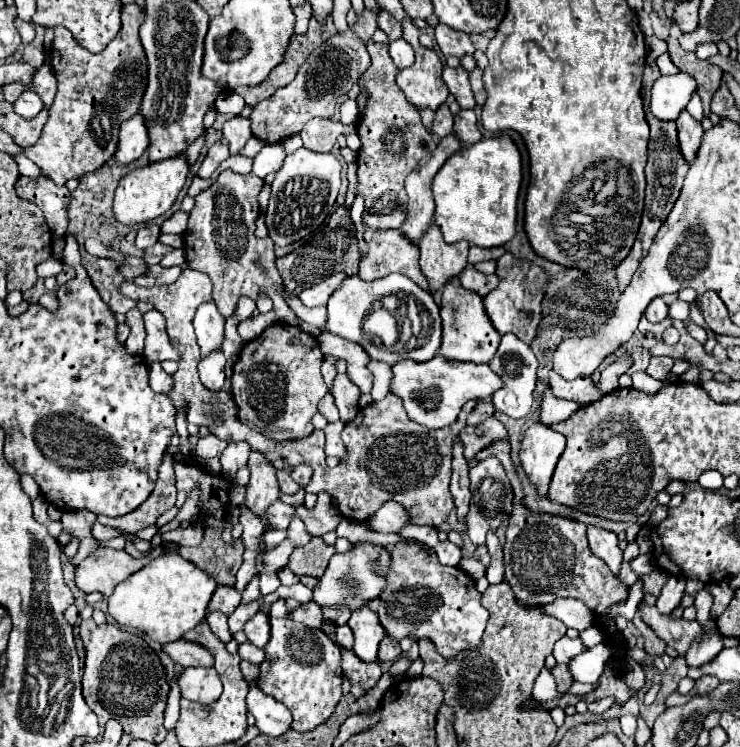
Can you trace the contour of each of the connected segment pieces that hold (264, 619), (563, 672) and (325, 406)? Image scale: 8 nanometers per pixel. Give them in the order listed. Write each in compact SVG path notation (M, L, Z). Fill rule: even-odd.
M257 612L255 618L251 618L243 630L249 638L249 642L253 642L259 648L265 648L265 644L271 638L271 624L269 624L269 616L263 612Z
M555 666L555 668L551 670L551 674L553 674L555 682L557 682L557 690L559 690L559 692L565 692L565 690L571 686L571 682L573 682L567 666Z
M325 394L325 398L319 402L319 412L329 420L329 422L337 422L339 420L339 410L335 406L335 400L331 394Z

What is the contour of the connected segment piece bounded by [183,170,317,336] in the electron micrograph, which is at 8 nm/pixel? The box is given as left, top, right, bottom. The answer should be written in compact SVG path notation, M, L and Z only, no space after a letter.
M231 170L221 172L215 184L195 198L195 208L189 214L189 226L183 234L185 260L189 268L209 274L213 282L213 300L223 318L235 316L237 302L241 296L249 296L255 300L261 292L265 292L273 300L273 310L277 312L277 318L281 322L287 322L317 336L313 326L299 320L283 298L285 288L279 270L275 268L277 256L273 242L269 238L259 240L253 234L255 220L259 214L257 194L261 186L263 180L255 174L237 174Z

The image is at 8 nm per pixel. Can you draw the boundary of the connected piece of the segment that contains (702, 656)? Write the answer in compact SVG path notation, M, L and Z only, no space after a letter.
M707 632L703 634L701 640L693 642L685 660L689 666L695 666L695 668L701 668L703 664L711 662L719 652L723 650L723 644L721 644L721 638L715 634L715 632Z

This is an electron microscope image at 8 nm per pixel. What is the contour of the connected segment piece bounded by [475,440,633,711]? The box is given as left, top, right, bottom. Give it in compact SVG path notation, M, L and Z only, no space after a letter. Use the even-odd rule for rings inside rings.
M501 440L485 450L481 450L475 458L479 461L485 460L487 456L495 456L501 460L501 464L507 468L507 476L513 484L515 490L515 506L513 506L513 514L509 518L507 524L507 542L503 548L505 554L505 580L511 584L515 598L521 604L529 604L529 606L539 606L539 604L549 604L555 598L577 598L583 600L597 616L595 624L607 634L609 642L615 646L615 658L617 658L617 668L605 668L603 676L599 678L599 688L584 694L582 696L563 696L554 700L541 700L541 708L550 711L559 706L565 709L567 706L575 706L577 700L599 700L603 696L615 696L619 704L625 704L631 698L631 690L627 688L627 684L623 682L623 658L627 654L623 654L627 650L625 642L621 640L619 630L615 628L615 620L605 620L605 608L613 602L625 600L627 598L627 588L621 586L613 572L607 570L607 564L603 564L603 560L599 560L597 556L593 556L593 552L587 546L587 536L585 530L587 526L579 520L573 518L565 518L565 516L557 516L557 514L541 514L541 512L533 512L523 504L523 486L521 486L521 478L517 476L515 464L511 462L511 446L507 440Z

